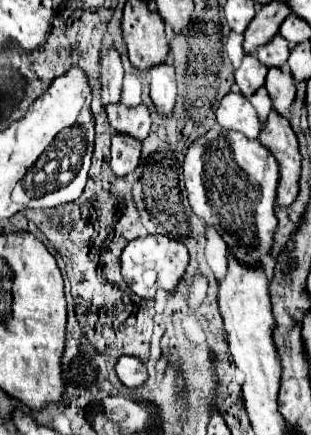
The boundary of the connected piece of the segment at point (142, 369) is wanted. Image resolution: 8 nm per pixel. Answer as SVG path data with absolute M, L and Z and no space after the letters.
M124 355L118 359L116 363L116 373L118 373L118 379L130 387L130 389L138 389L142 387L146 381L148 381L148 369L146 369L146 363L140 361L138 357L134 355Z

